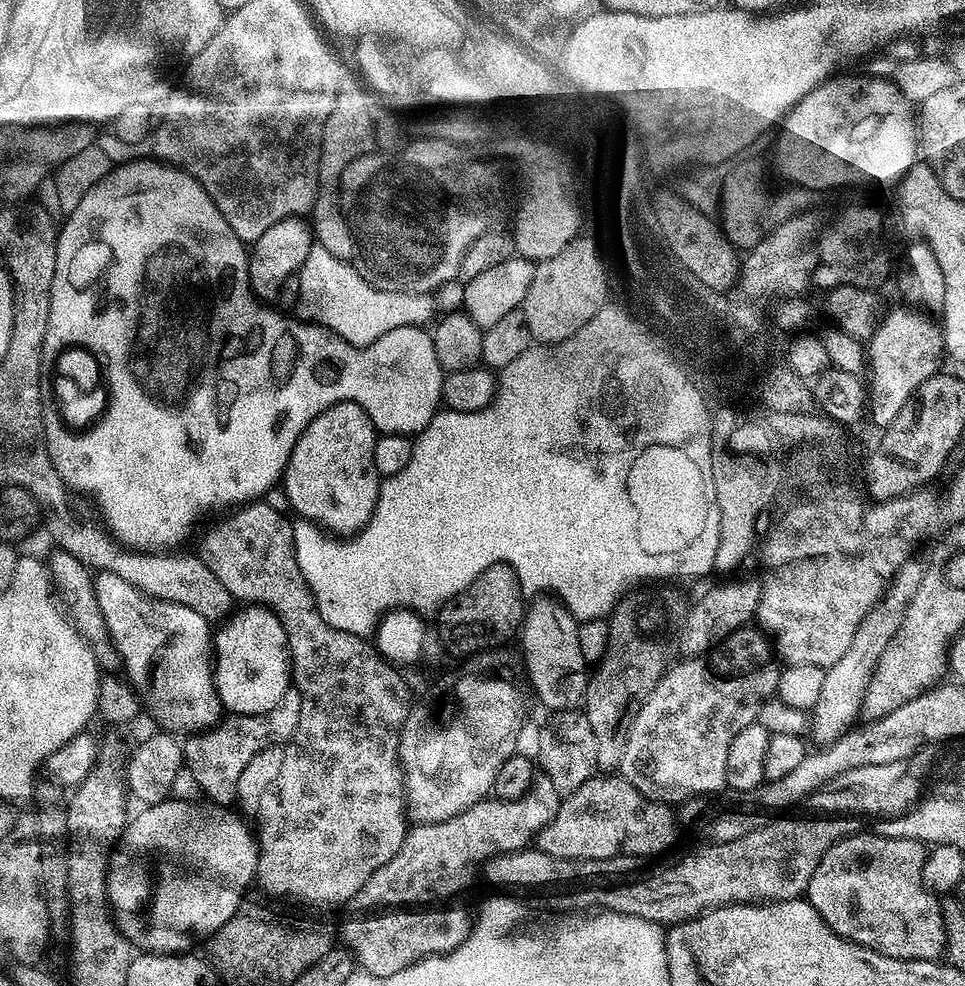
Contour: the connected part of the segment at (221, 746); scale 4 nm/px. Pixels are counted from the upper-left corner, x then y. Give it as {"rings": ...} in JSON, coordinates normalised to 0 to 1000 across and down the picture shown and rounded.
{"rings":[[[308,700],[296,708],[296,714],[292,720],[275,730],[241,729],[225,747],[218,748],[211,755],[202,760],[201,770],[208,783],[209,793],[213,793],[216,807],[225,815],[240,817],[245,811],[245,802],[249,799],[249,790],[257,783],[261,770],[273,759],[282,759],[285,755],[297,757],[309,744],[309,740],[315,731],[317,712],[314,702]]]}

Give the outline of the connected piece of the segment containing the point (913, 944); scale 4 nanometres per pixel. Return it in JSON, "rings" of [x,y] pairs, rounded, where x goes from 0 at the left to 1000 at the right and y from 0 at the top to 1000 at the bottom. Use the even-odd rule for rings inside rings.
{"rings":[[[910,846],[886,848],[860,862],[848,878],[839,898],[840,920],[851,925],[868,943],[885,947],[889,955],[897,955],[914,972],[927,978],[961,978],[969,975],[972,961],[970,917],[960,911],[955,903],[955,886],[960,875],[959,857],[939,849],[920,849]]]}

